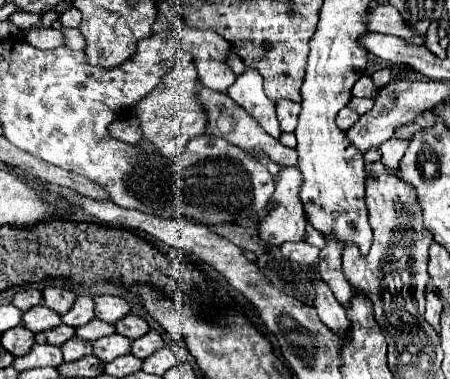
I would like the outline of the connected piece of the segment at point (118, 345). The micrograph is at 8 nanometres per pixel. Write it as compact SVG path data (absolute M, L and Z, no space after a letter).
M112 333L108 337L102 337L102 339L94 341L94 355L100 361L108 363L108 361L112 361L112 359L116 359L120 355L130 353L130 343L132 343L130 339L118 335L118 333Z

